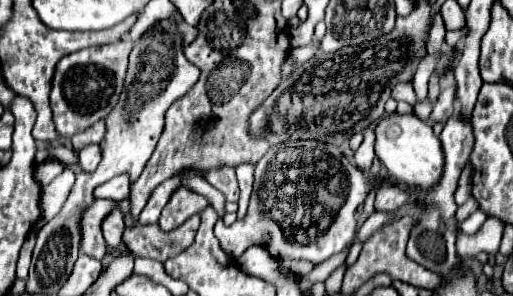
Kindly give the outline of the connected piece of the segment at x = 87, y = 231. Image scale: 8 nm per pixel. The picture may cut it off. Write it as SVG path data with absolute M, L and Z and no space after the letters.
M96 199L90 209L86 209L86 217L82 219L82 253L88 257L102 259L106 255L106 241L102 237L102 221L110 215L110 211L118 205L112 199Z

